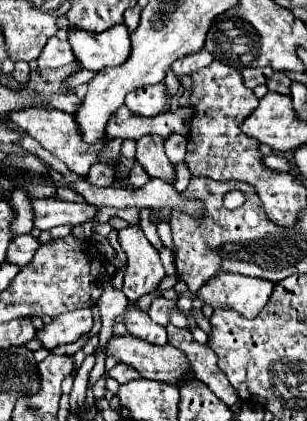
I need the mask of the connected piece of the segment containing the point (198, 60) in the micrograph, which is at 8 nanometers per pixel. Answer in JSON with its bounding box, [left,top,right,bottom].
[172,49,212,79]

